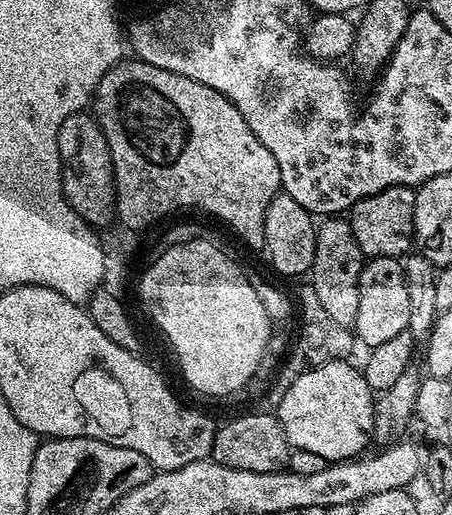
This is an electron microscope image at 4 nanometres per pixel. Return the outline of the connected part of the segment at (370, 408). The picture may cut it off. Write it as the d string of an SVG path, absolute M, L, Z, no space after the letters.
M349 360L329 361L296 379L292 387L284 394L284 399L280 403L276 414L278 421L282 425L282 430L286 432L288 443L296 449L312 451L315 455L320 455L328 462L349 461L357 458L363 452L366 445L366 437L374 431L374 402L375 394L368 387L366 374L361 368L353 369Z

